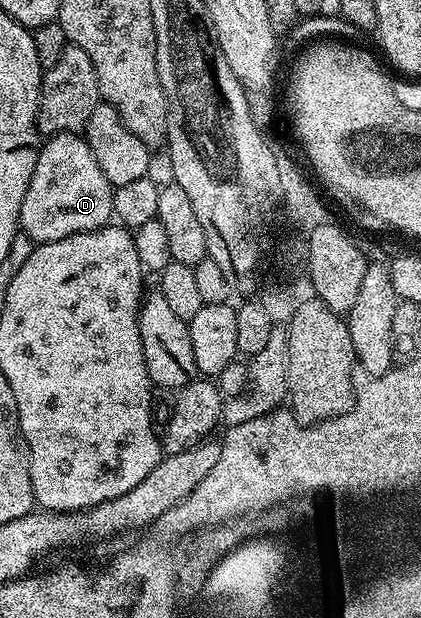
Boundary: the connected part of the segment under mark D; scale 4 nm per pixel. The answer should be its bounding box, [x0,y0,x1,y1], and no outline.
[20,133,113,243]

